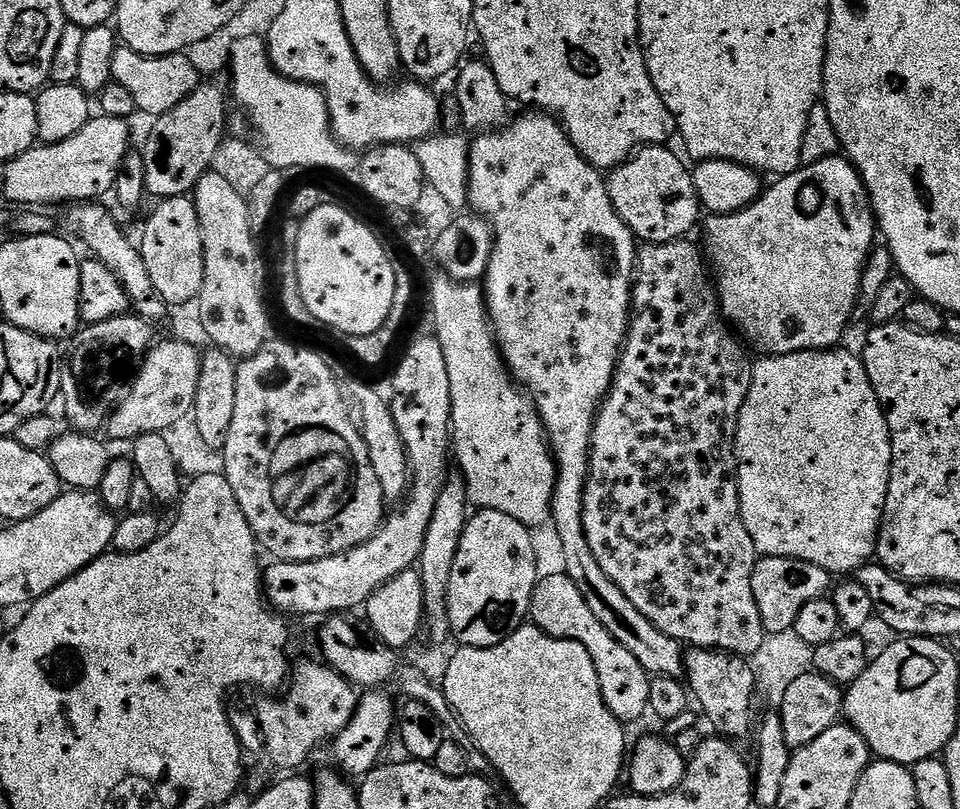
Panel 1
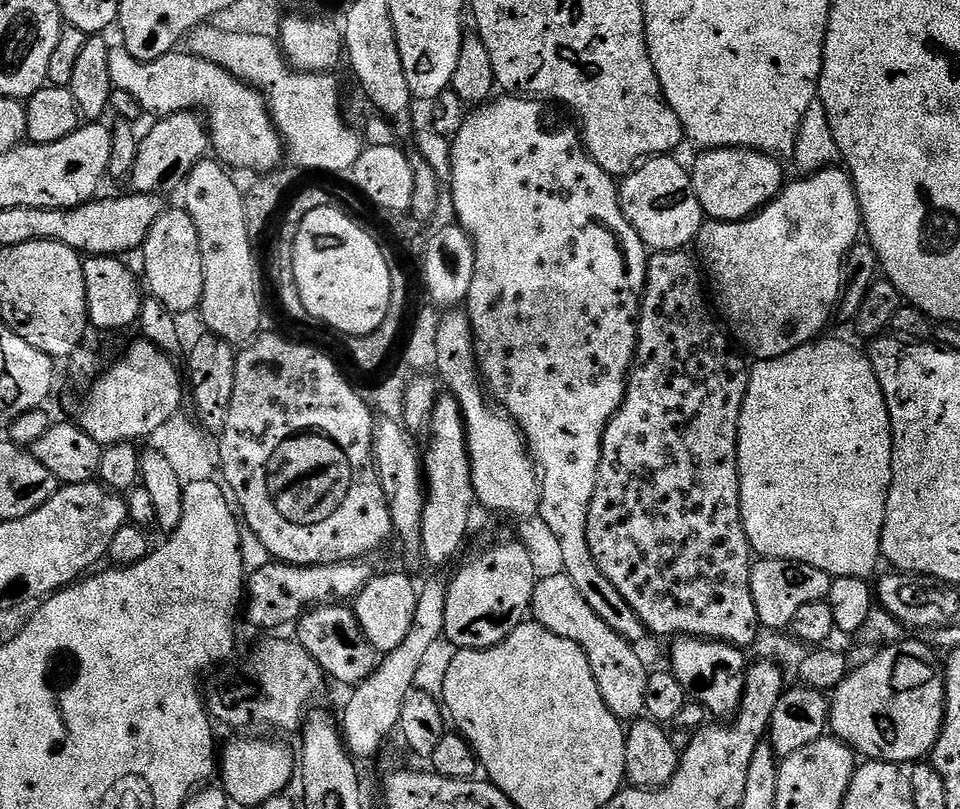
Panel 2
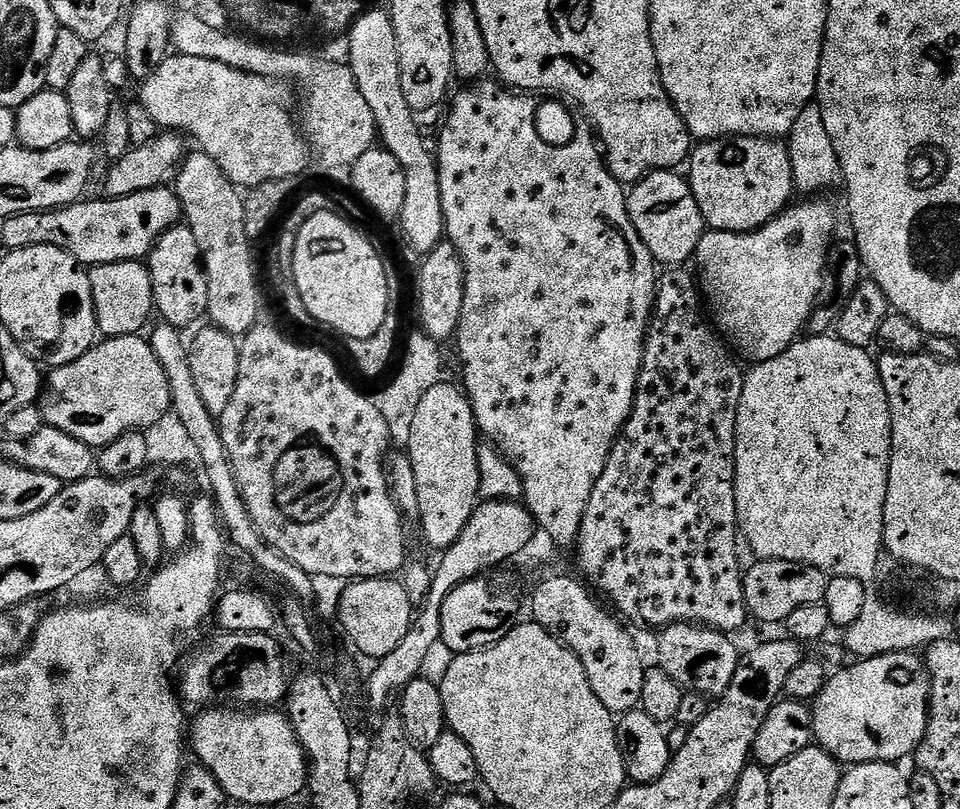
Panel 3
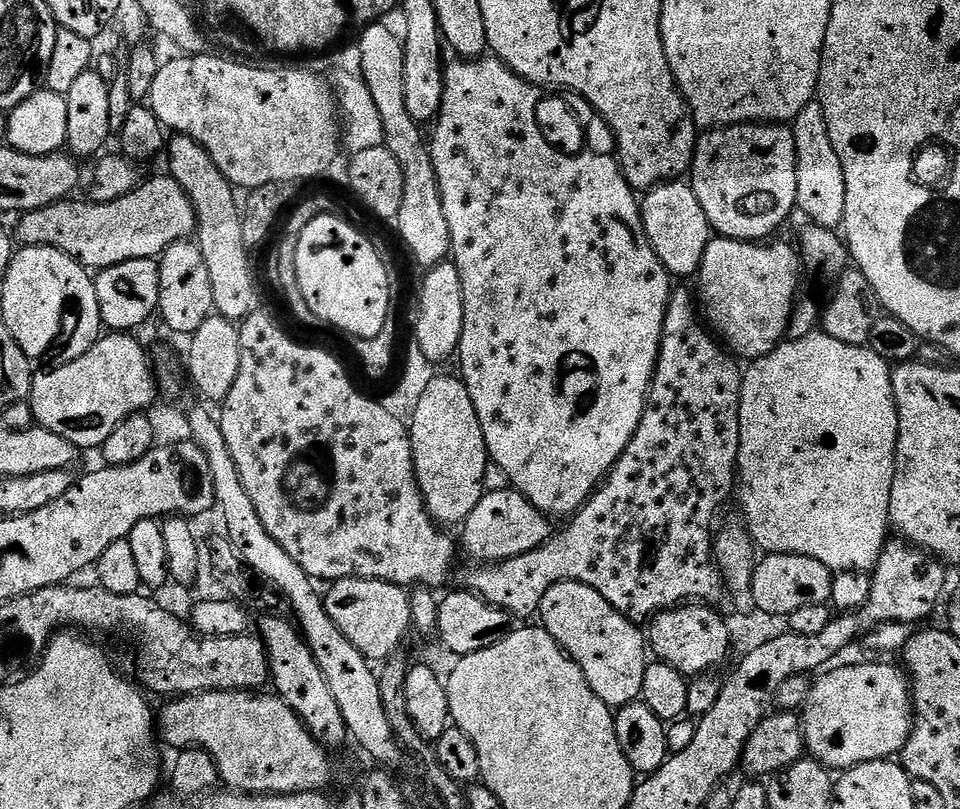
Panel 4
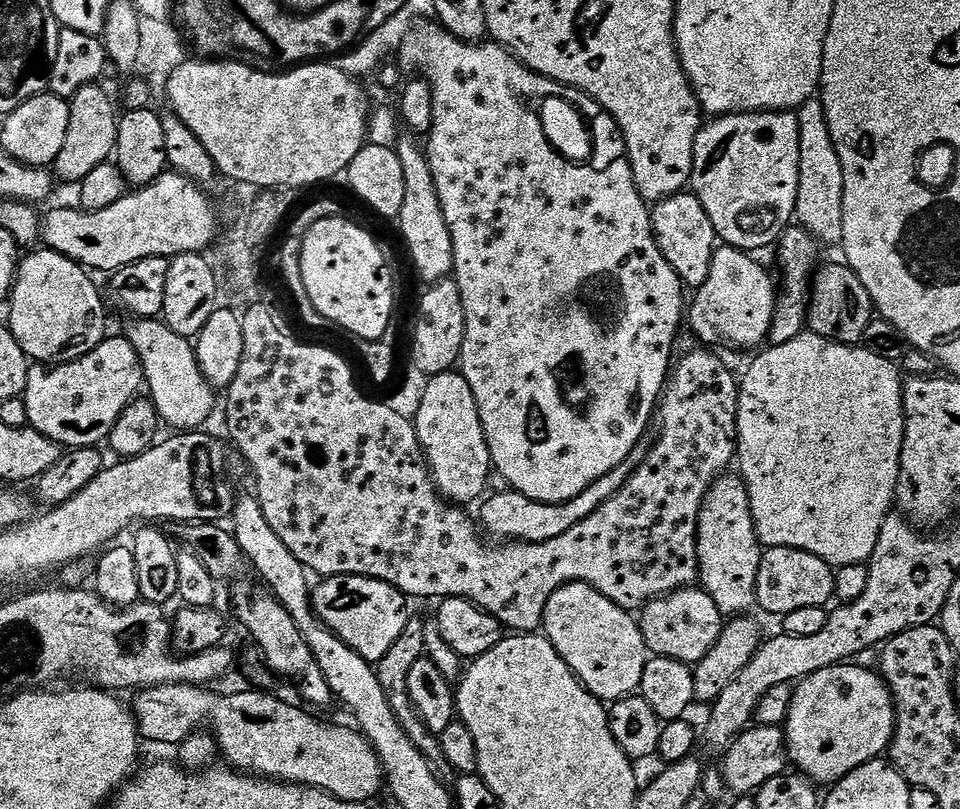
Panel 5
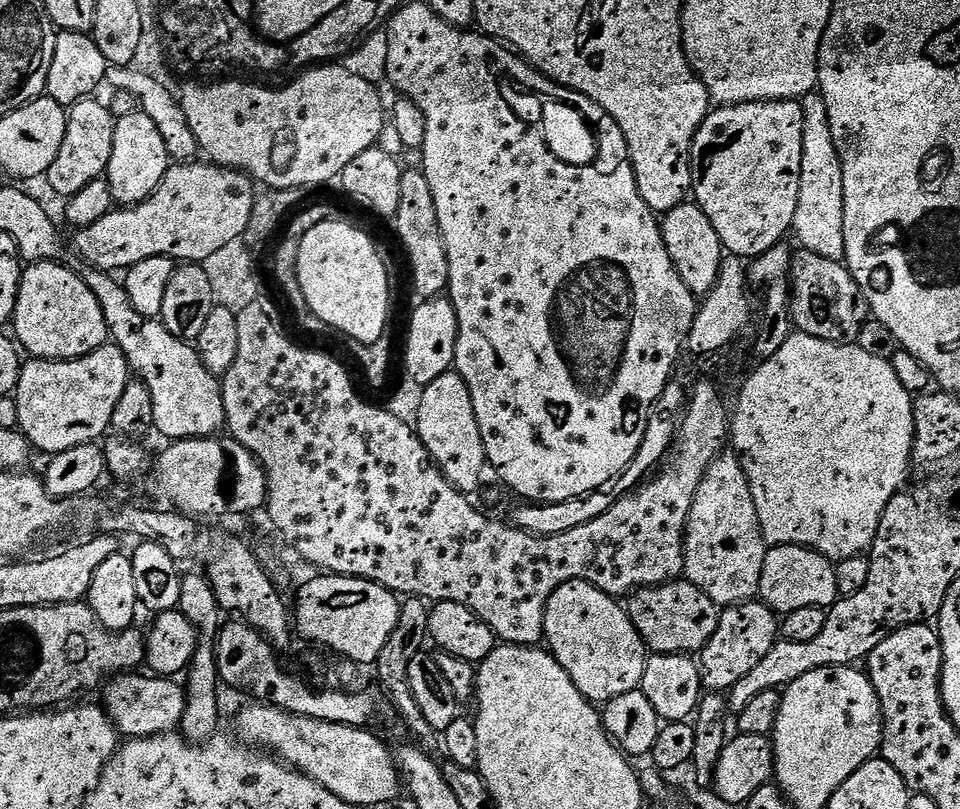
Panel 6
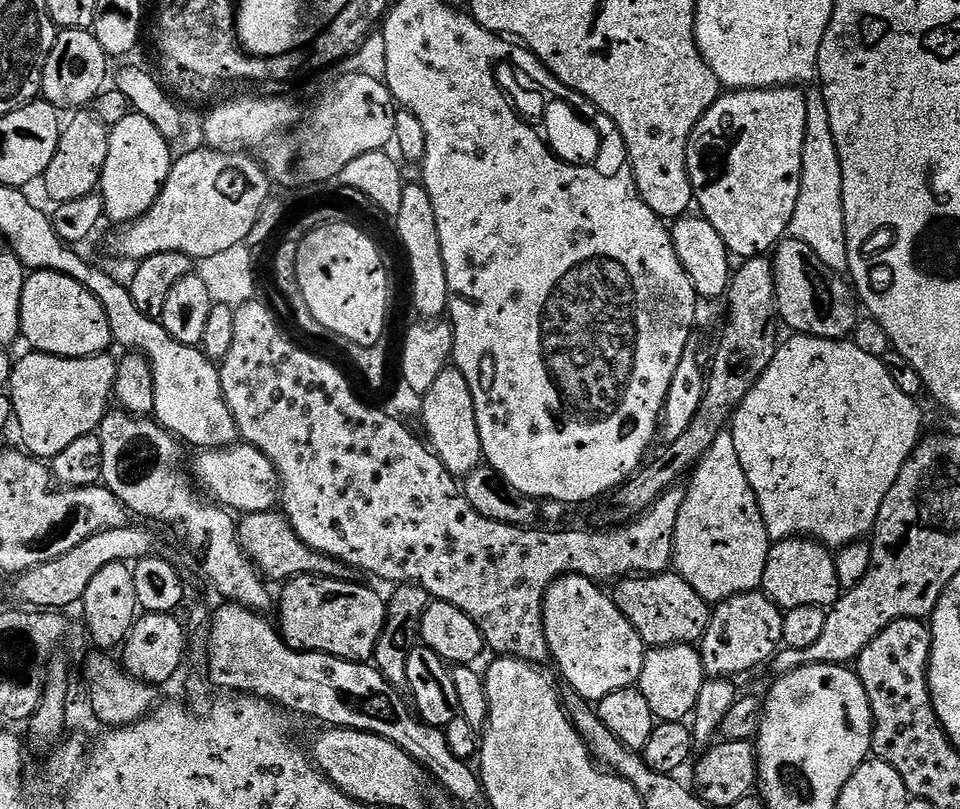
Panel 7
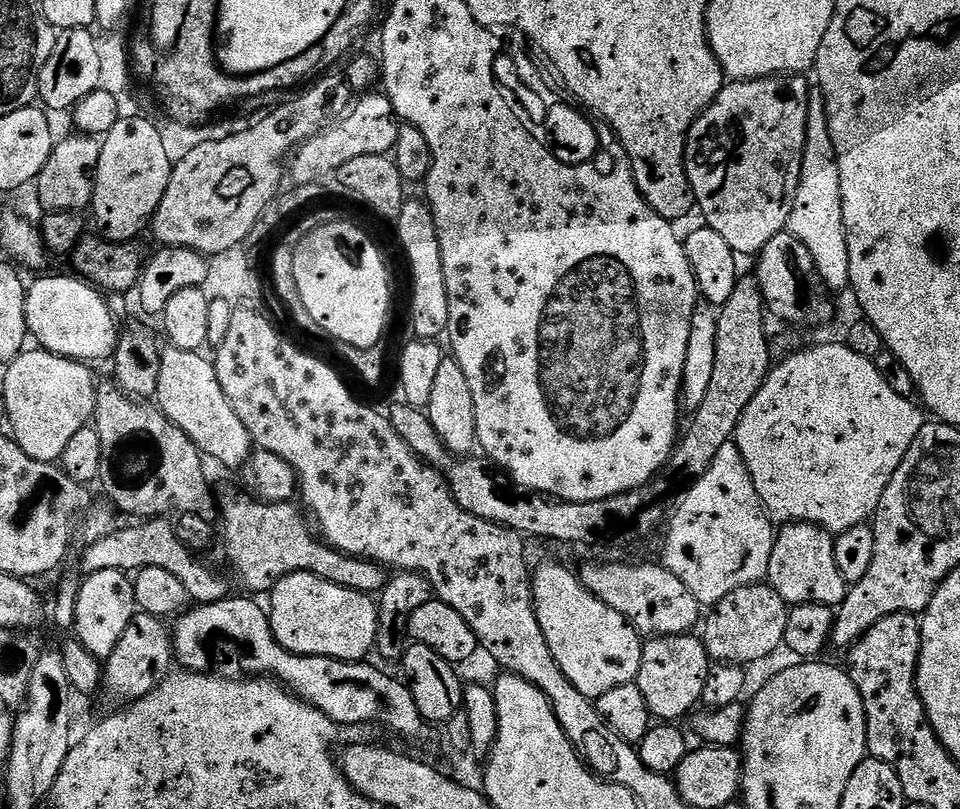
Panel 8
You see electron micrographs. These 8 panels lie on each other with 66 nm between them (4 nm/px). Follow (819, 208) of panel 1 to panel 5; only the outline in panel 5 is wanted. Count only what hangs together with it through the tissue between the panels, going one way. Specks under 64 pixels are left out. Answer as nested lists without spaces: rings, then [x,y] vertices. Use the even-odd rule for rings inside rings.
[[[727,246],[717,247],[716,253],[712,255],[710,272],[706,274],[706,282],[701,288],[695,289],[693,298],[690,300],[690,307],[686,312],[686,324],[692,327],[692,332],[697,336],[699,343],[704,346],[716,346],[712,344],[725,344],[732,348],[756,348],[768,339],[768,331],[774,318],[776,309],[776,294],[778,291],[777,281],[759,264],[751,260],[747,251]]]

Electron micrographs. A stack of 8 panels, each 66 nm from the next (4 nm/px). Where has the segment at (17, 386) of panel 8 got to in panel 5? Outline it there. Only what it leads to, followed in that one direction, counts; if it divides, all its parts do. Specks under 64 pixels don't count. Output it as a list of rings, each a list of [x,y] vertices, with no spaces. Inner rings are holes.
[[[109,335],[90,354],[68,364],[29,367],[22,399],[34,430],[68,450],[94,448],[107,441],[122,410],[141,395],[144,387],[144,371],[127,335]]]

